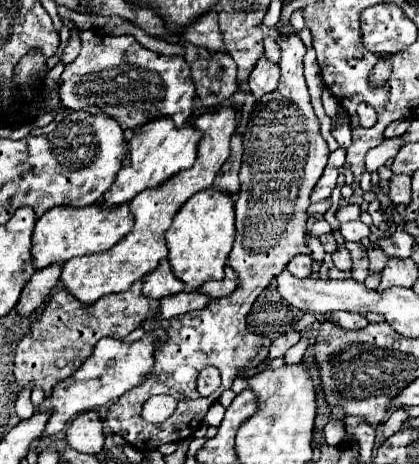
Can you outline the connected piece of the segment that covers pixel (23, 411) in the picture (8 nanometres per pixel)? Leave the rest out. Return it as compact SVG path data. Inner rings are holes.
M26 387L18 393L18 401L16 401L16 413L20 419L30 419L34 415L34 407L30 403L30 391L32 387Z

